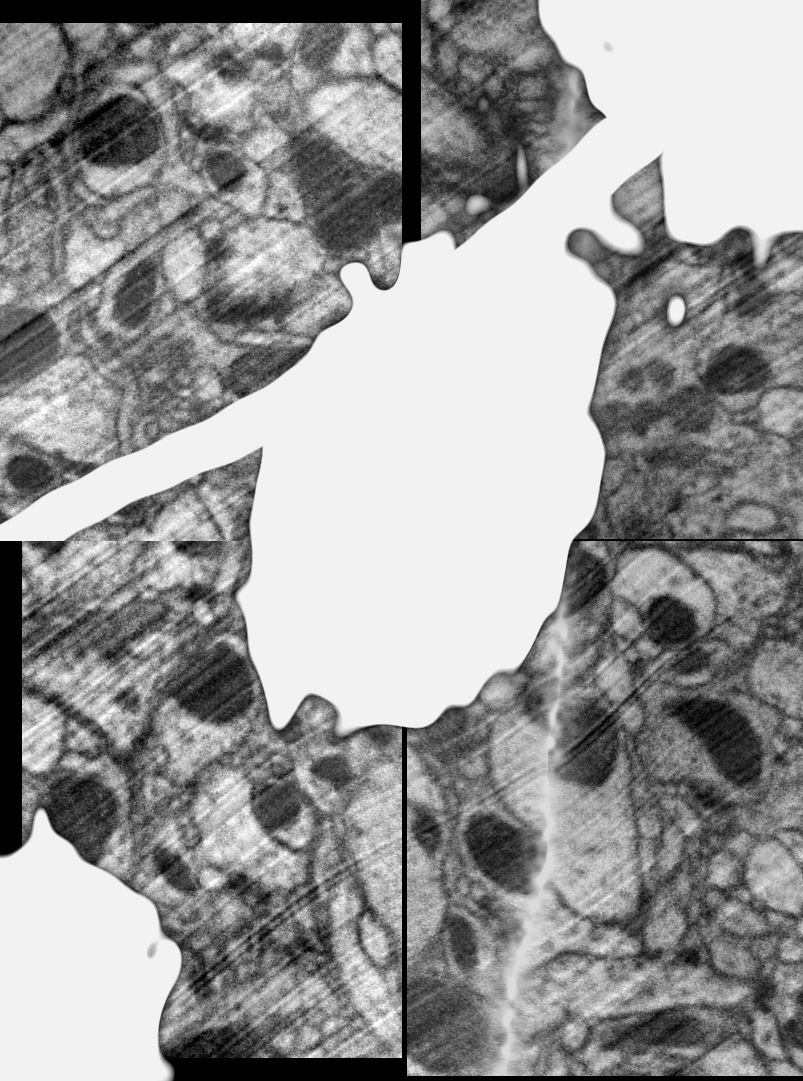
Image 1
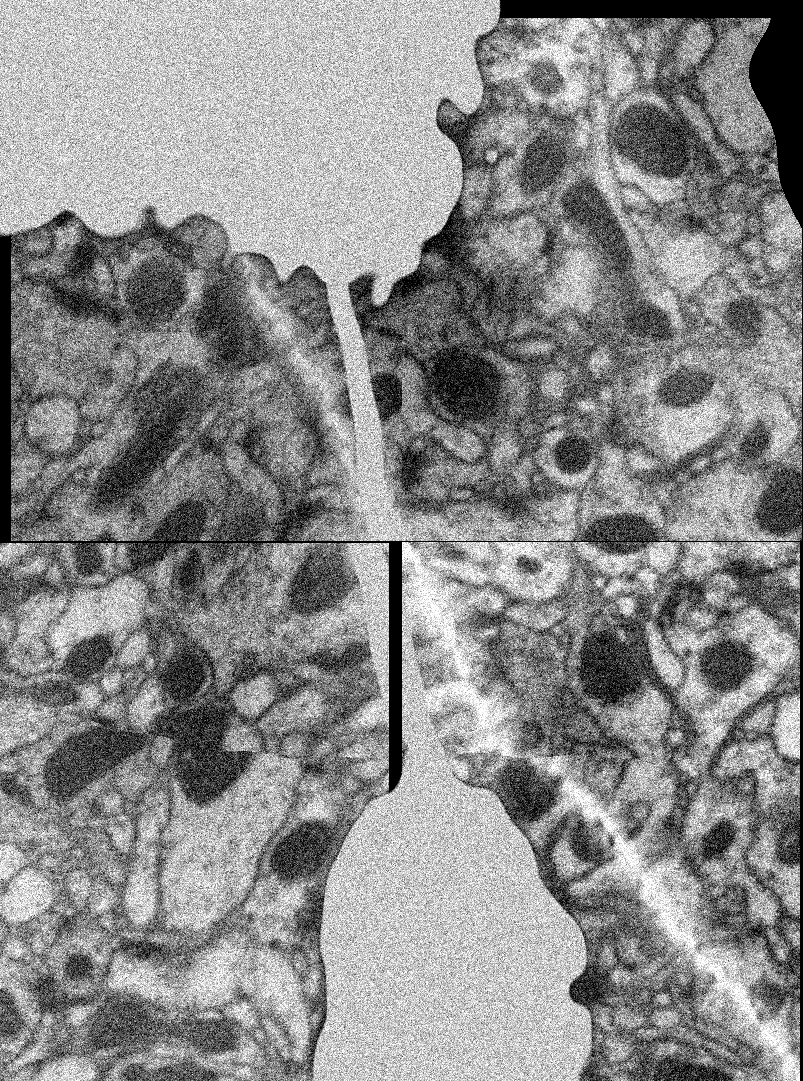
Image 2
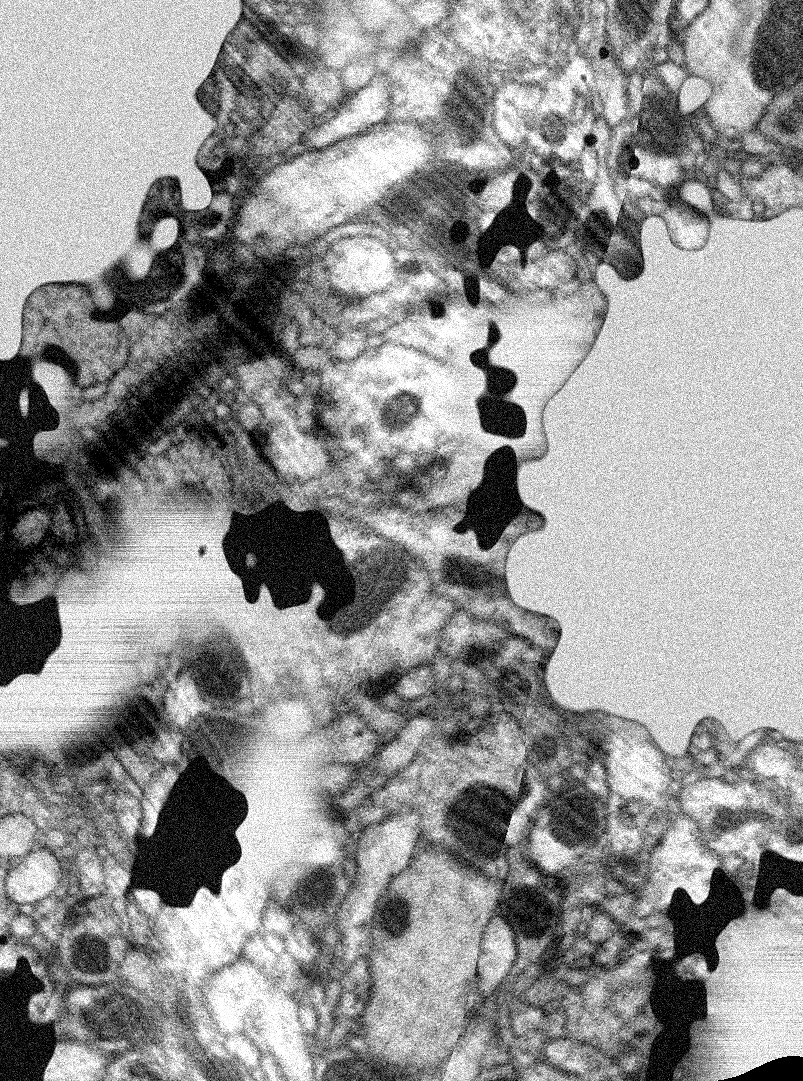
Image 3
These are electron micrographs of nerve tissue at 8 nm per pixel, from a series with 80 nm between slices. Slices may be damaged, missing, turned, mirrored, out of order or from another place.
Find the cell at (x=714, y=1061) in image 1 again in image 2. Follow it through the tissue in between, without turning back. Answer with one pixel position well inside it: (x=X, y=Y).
(x=71, y=1077)

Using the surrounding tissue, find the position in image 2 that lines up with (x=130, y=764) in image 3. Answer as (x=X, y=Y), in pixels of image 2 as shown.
(x=121, y=779)

